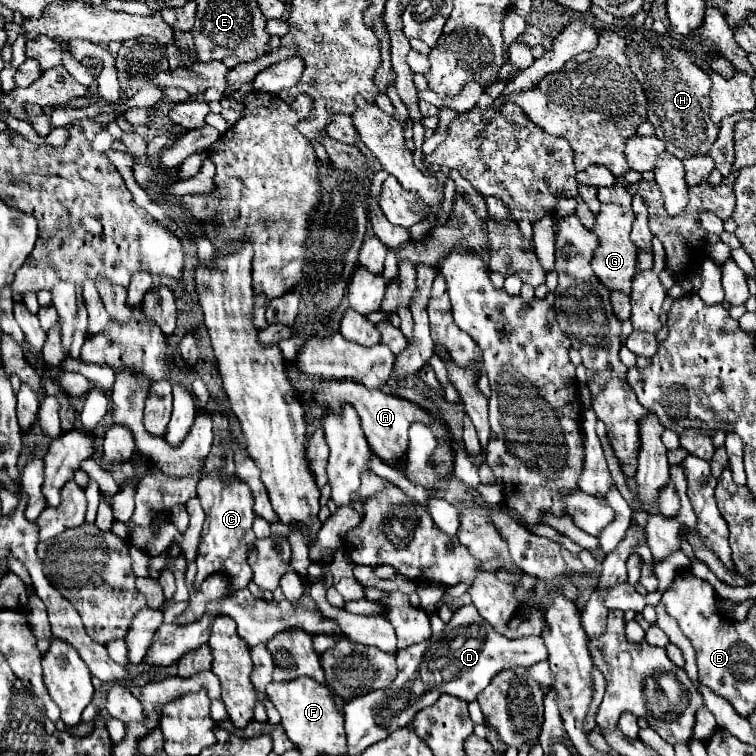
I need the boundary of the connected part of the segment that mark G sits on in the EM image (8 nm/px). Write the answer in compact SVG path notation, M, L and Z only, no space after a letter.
M603 204L591 232L599 238L599 246L593 250L593 260L591 268L597 276L597 280L607 288L615 292L631 292L631 278L635 276L635 266L637 266L637 248L629 240L631 236L631 224L635 216L631 210L617 206L617 204Z

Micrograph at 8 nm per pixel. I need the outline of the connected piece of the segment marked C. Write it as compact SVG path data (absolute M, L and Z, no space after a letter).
M219 472L203 474L203 478L197 484L197 496L201 500L201 506L207 514L201 542L197 546L197 574L193 580L193 586L201 586L201 582L211 574L223 574L229 578L229 590L241 590L245 588L251 578L251 566L247 562L247 542L255 540L253 534L253 496L247 484L243 484L237 478L221 478Z

